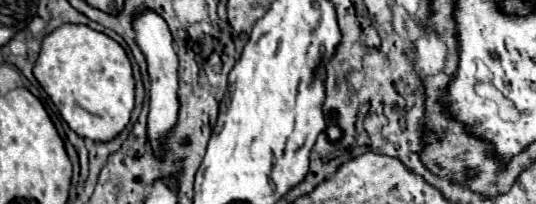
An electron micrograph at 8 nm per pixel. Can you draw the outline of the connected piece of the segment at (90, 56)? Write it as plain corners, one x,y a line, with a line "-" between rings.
62,25
44,37
34,77
74,133
92,141
114,139
134,109
134,77
126,51
108,35
86,25

